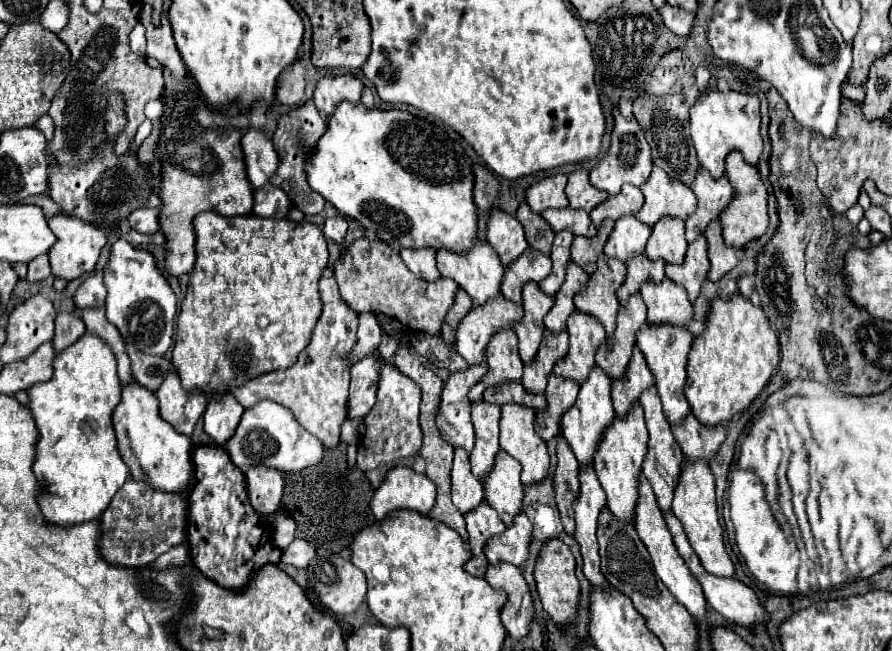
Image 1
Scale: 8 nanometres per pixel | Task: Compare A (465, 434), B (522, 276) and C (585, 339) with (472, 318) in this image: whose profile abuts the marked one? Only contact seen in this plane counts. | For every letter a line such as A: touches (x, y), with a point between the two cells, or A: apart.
A: touches (476, 363)
B: touches (510, 300)
C: apart

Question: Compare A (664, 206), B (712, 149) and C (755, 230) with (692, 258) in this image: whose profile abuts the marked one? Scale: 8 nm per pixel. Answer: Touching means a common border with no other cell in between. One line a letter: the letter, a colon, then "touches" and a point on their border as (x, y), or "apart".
A: apart
B: apart
C: apart

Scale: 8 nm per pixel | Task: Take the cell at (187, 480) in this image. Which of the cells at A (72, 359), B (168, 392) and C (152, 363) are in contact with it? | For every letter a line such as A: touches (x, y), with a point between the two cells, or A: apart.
A: touches (116, 435)
B: touches (168, 421)
C: touches (144, 385)

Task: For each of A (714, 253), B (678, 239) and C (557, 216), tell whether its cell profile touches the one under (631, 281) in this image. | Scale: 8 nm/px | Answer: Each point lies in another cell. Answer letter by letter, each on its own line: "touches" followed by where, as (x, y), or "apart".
A: apart
B: touches (655, 258)
C: apart

